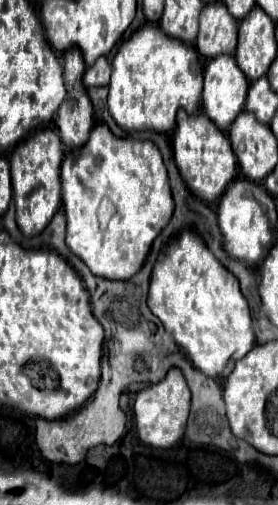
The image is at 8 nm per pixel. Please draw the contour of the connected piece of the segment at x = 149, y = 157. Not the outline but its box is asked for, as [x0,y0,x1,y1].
[62,125,174,279]

